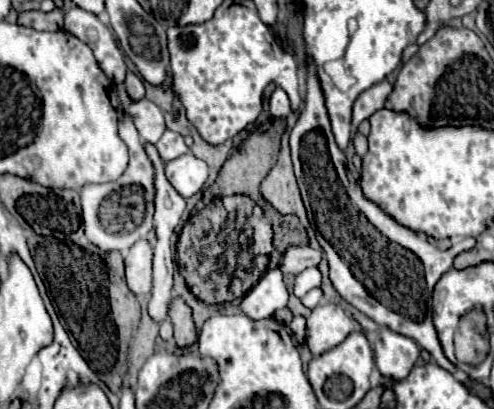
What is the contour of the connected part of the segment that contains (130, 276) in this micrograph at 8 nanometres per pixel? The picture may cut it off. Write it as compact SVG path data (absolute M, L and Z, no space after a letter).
M137 241L125 257L125 277L131 293L149 295L151 291L151 259L153 247L149 241Z

